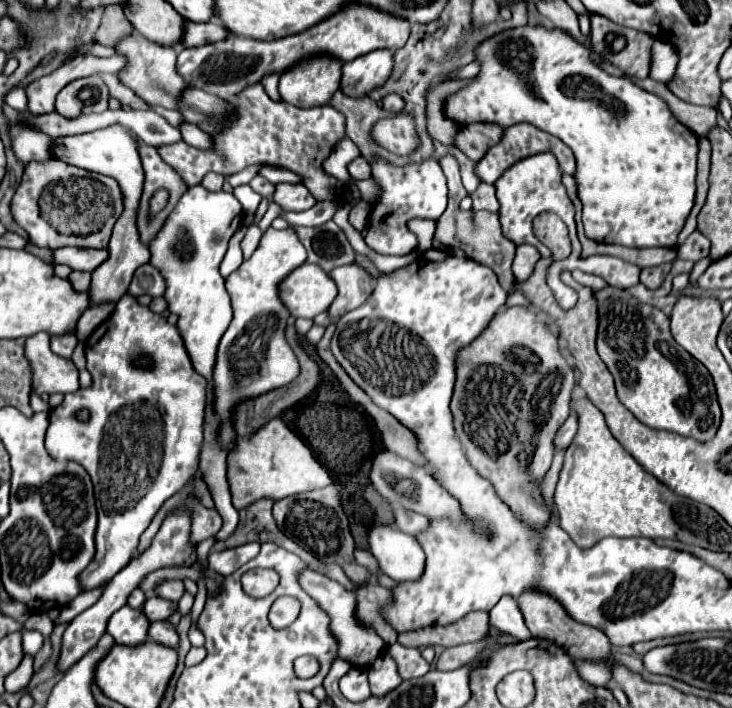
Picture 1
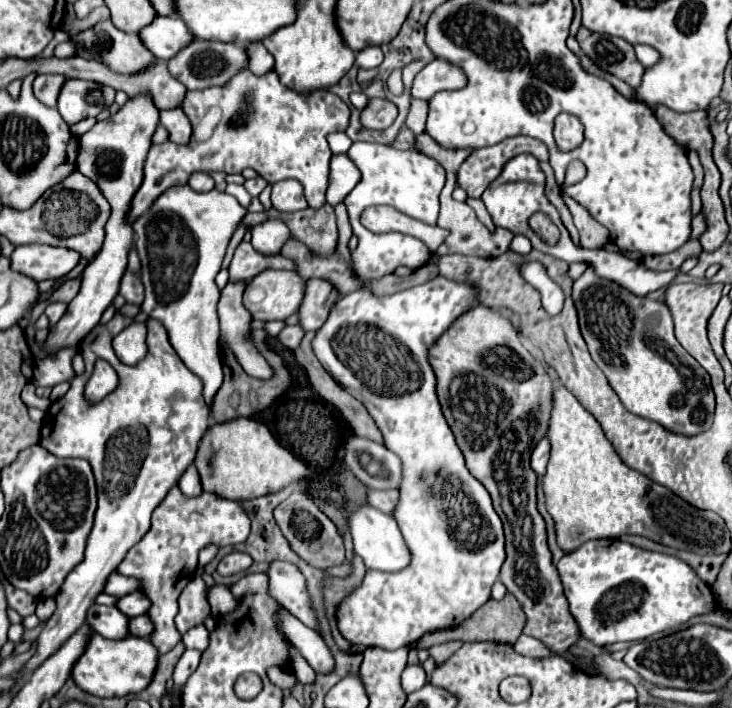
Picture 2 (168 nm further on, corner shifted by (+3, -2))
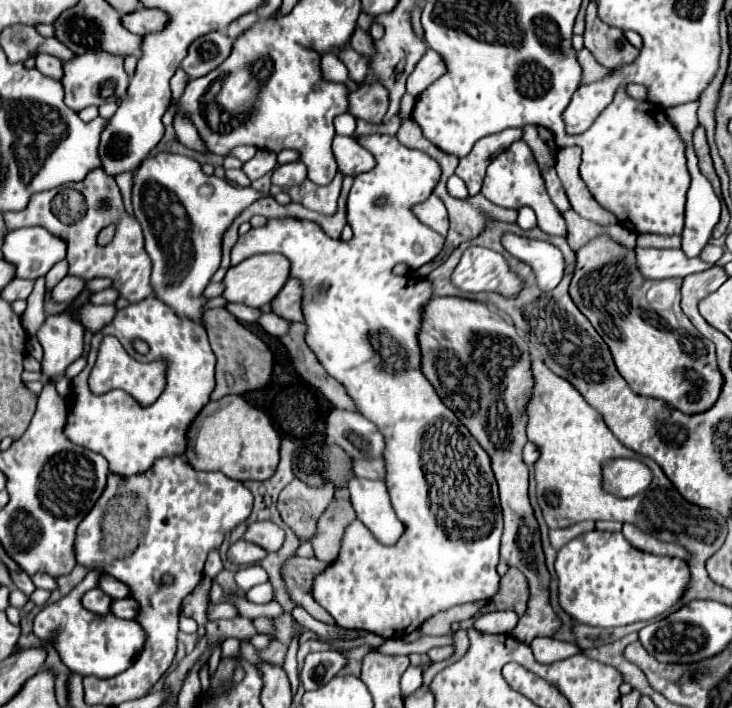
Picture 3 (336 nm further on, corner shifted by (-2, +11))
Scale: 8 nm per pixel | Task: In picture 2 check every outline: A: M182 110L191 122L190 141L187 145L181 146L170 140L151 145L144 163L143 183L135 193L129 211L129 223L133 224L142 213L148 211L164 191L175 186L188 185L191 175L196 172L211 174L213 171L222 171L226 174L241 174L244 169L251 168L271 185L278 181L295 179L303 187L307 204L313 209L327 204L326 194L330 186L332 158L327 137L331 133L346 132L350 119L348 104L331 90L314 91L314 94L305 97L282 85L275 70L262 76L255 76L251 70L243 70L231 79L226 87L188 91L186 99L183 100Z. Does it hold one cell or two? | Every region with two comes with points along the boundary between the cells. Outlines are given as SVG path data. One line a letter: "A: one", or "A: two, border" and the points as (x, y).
A: one

